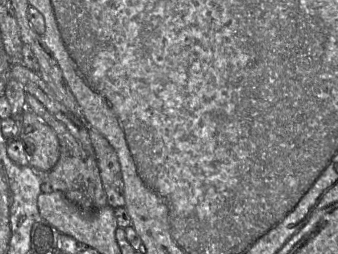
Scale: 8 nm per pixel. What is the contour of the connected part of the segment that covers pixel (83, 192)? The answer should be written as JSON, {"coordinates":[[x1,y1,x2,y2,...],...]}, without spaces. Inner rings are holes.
{"coordinates":[[26,93,26,106,55,131,60,144,60,156,57,163,50,171,42,173,41,192,59,191,68,201,84,212,95,212,108,205,95,157,82,148,66,126,57,120,36,97]]}

